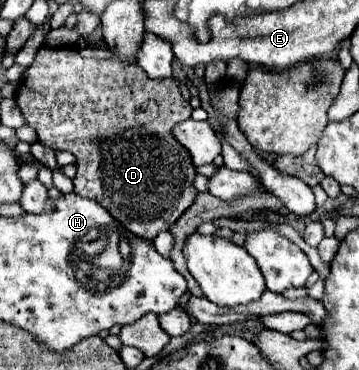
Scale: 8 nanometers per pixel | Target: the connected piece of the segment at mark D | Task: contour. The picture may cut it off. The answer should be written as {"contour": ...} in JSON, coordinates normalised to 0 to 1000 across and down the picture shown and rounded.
{"contour":[[[117,127],[56,219],[45,284],[117,392],[195,408],[217,430],[206,522],[279,549],[362,630],[423,651],[446,624],[468,624],[546,538],[552,516],[535,500],[546,457],[529,414],[474,359],[490,332],[524,322],[535,305],[490,214],[418,214],[384,176],[323,154],[234,159],[212,132]]]}

